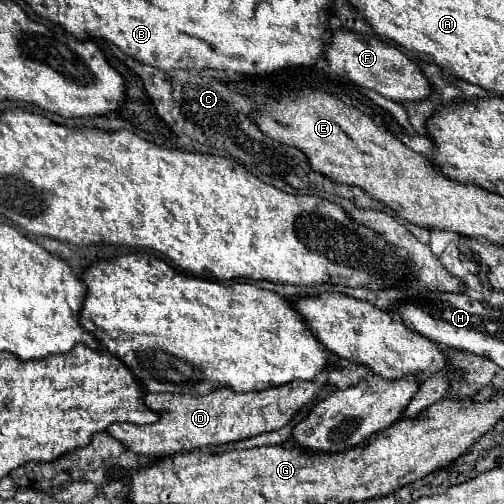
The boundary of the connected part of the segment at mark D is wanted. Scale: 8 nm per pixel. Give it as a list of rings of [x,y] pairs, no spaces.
[[[296,380],[272,390],[264,392],[234,392],[230,388],[214,388],[206,396],[192,394],[146,394],[146,404],[160,412],[160,420],[156,424],[116,424],[108,426],[108,434],[114,434],[116,440],[134,450],[136,454],[154,456],[154,454],[176,454],[182,450],[202,448],[202,446],[218,446],[226,442],[246,440],[264,432],[274,432],[284,428],[306,404],[314,402],[318,392],[326,386],[326,382],[318,380]]]

